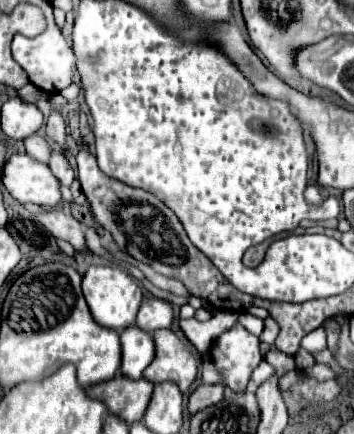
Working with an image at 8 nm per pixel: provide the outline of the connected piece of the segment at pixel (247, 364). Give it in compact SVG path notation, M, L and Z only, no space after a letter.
M234 324L214 340L210 360L220 372L220 384L244 392L252 370L262 362L260 340L248 334L242 324Z

